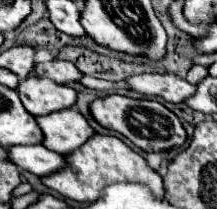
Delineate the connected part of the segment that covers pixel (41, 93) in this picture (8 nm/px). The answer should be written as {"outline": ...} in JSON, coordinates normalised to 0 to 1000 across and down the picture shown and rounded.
{"outline":[[[171,364],[115,373],[78,411],[78,440],[152,555],[217,555],[226,536],[327,517],[355,488],[355,440],[336,421]]]}

